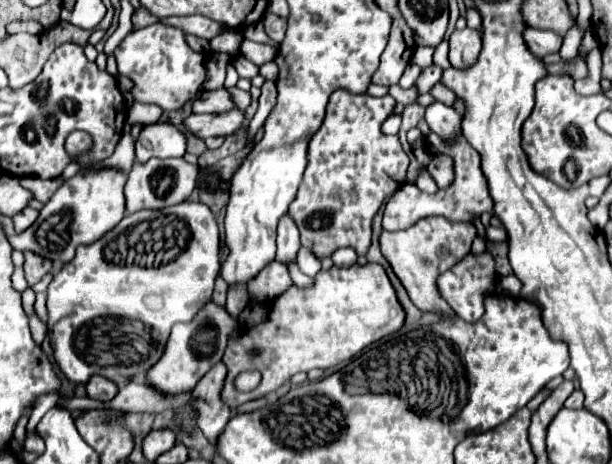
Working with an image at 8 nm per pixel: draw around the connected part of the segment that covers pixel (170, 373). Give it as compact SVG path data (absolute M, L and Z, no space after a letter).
M212 300L210 304L206 304L206 308L202 312L198 312L196 320L192 320L190 324L176 324L172 328L170 340L166 344L166 352L162 356L162 360L158 360L158 364L154 368L150 368L150 372L146 374L146 382L156 388L160 394L166 396L178 396L178 394L186 394L192 392L194 386L198 384L198 380L214 366L222 360L226 342L228 342L228 334L232 330L236 330L238 320L232 318L226 308L216 306Z

